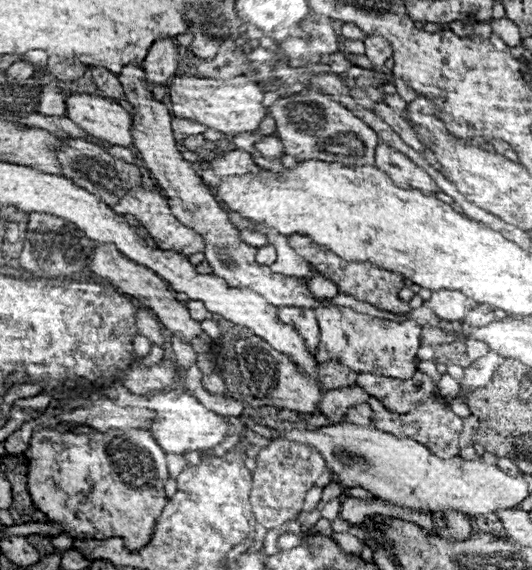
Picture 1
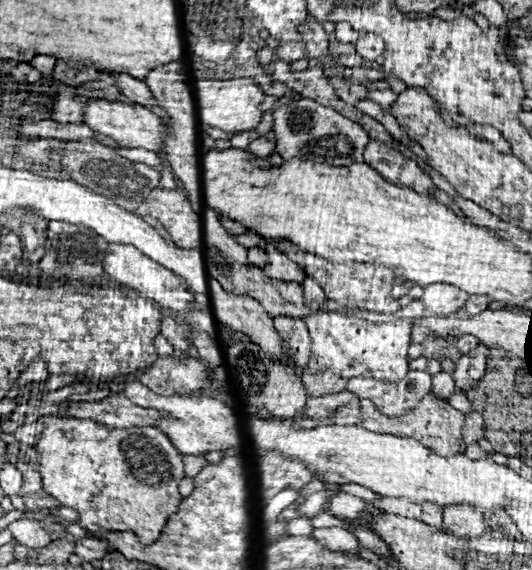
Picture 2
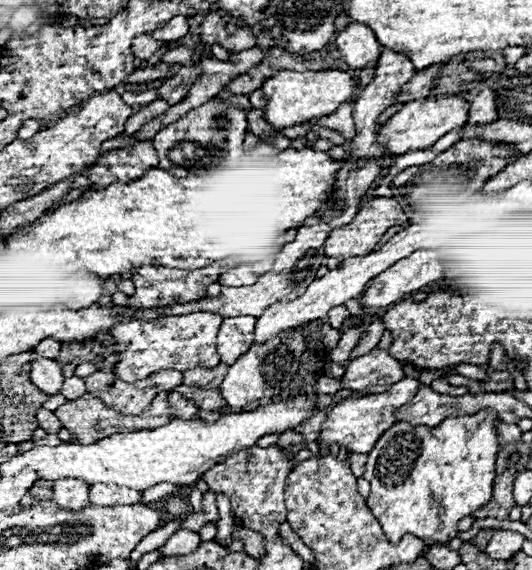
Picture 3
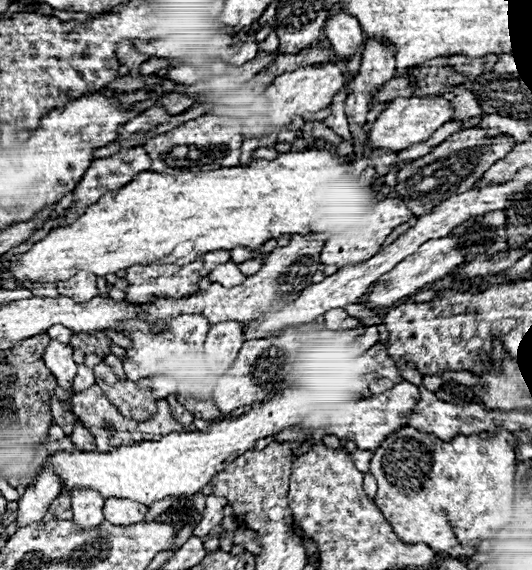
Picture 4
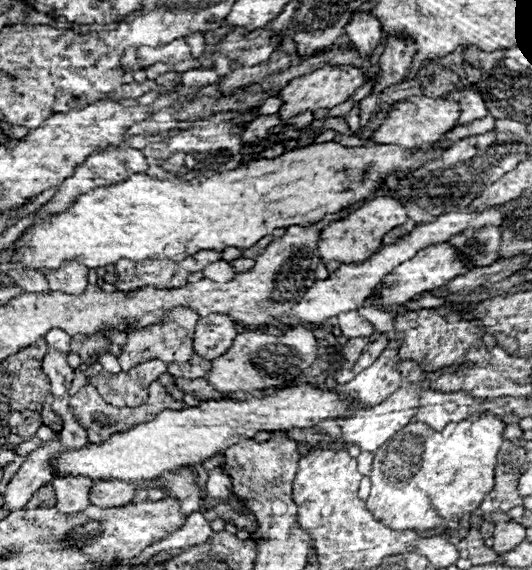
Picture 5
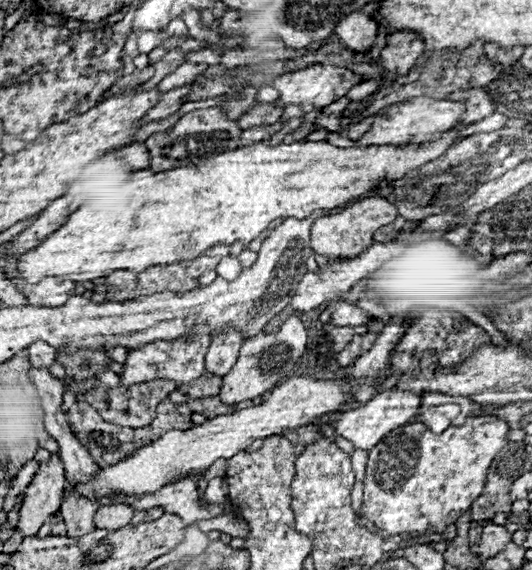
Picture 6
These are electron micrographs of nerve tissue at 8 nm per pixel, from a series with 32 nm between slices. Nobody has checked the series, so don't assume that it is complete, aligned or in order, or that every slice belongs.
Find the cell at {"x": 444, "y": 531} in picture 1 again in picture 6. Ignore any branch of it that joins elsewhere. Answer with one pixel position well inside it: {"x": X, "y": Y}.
{"x": 78, "y": 513}

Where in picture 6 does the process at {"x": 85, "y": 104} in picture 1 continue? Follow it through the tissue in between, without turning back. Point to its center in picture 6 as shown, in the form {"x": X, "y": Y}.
{"x": 415, "y": 120}

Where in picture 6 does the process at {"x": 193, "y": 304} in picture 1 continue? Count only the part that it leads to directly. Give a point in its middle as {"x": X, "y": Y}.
{"x": 343, "y": 314}

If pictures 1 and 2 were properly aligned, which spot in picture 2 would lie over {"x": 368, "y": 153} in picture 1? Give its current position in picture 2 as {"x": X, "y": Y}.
{"x": 356, "y": 151}

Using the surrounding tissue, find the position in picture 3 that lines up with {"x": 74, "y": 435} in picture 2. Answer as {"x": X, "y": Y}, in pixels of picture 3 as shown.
{"x": 462, "y": 434}

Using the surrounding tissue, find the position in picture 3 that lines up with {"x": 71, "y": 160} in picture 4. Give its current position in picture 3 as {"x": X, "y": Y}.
{"x": 84, "y": 149}

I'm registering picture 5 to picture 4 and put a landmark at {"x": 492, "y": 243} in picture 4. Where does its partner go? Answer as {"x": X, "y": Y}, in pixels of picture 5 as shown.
{"x": 487, "y": 258}

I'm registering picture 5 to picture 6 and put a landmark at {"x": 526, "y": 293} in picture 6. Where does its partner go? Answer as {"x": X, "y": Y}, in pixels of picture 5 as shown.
{"x": 520, "y": 292}

